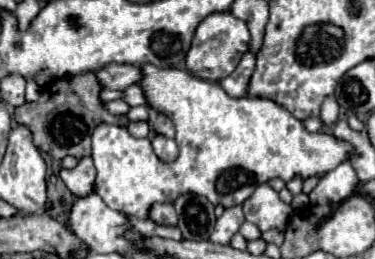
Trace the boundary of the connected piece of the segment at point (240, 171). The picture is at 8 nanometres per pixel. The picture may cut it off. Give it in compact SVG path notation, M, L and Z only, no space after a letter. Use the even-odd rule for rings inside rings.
M142 65L142 69L144 69L144 81L140 81L140 85L142 85L144 91L146 91L148 105L154 107L156 111L168 115L168 117L174 121L174 125L176 125L176 143L178 143L180 153L178 153L176 161L170 161L170 163L168 163L168 161L160 161L153 151L151 141L148 138L137 139L136 137L132 137L132 135L128 135L128 133L126 133L126 127L100 123L100 125L94 129L94 133L92 133L92 159L94 159L94 167L96 167L96 171L98 171L98 175L96 175L96 193L102 197L102 201L104 201L110 209L116 209L116 211L120 211L120 213L124 213L124 215L132 215L132 217L138 217L138 219L148 219L148 213L150 213L150 209L152 209L154 203L174 203L180 195L186 195L186 193L202 195L202 197L206 197L212 205L234 207L234 205L244 203L244 201L252 195L252 191L254 191L258 185L262 185L262 183L266 183L266 181L270 181L270 179L274 179L274 177L284 179L284 181L290 181L290 179L294 179L296 175L302 177L302 179L308 179L308 177L324 177L324 175L330 173L334 167L338 167L340 163L344 163L350 153L354 153L354 147L352 147L352 143L348 143L348 141L336 139L334 135L324 133L324 131L310 133L286 107L274 103L272 99L264 99L264 97L238 97L238 99L234 99L234 97L228 97L226 91L224 91L218 83L198 79L198 77L186 73L186 71L178 71L178 69L156 69L154 65Z

